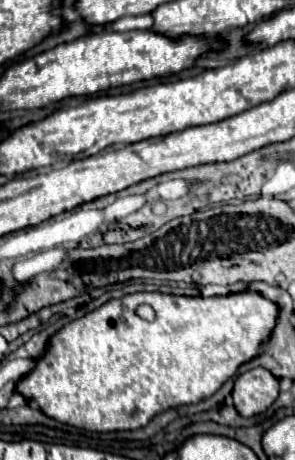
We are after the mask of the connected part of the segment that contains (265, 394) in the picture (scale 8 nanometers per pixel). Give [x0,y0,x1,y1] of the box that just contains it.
[232,367,278,417]

